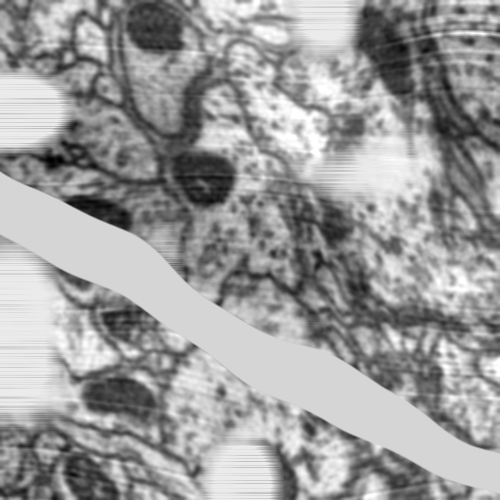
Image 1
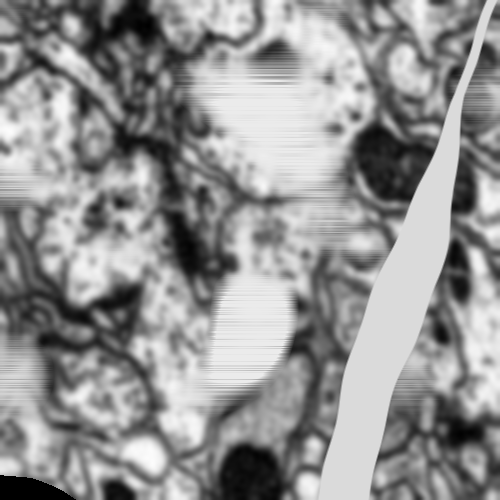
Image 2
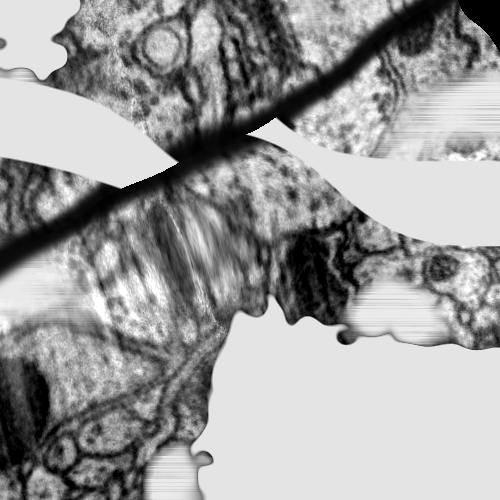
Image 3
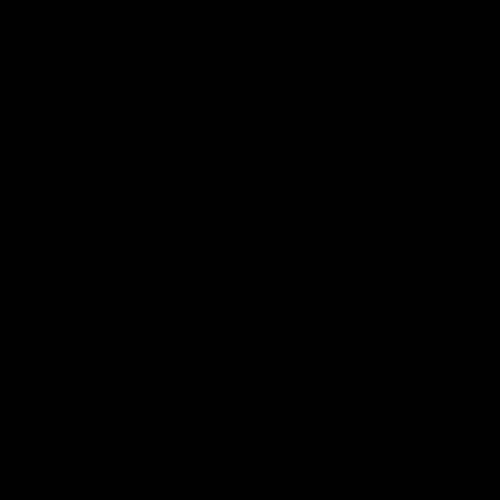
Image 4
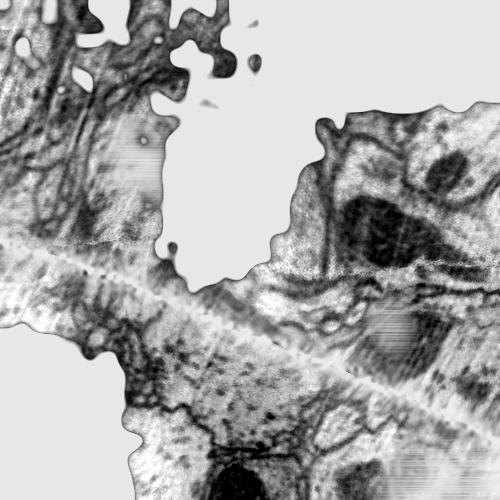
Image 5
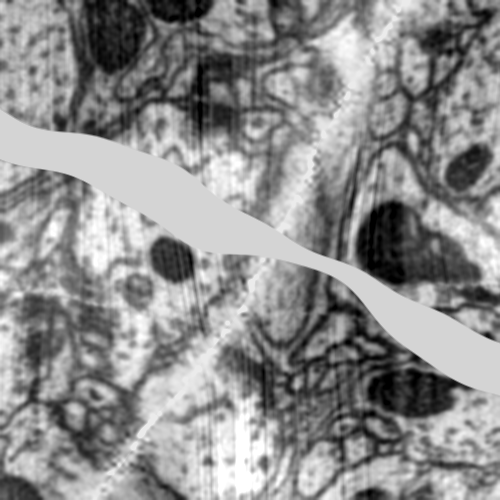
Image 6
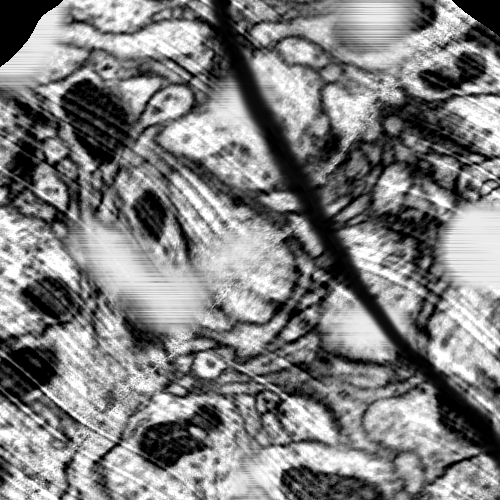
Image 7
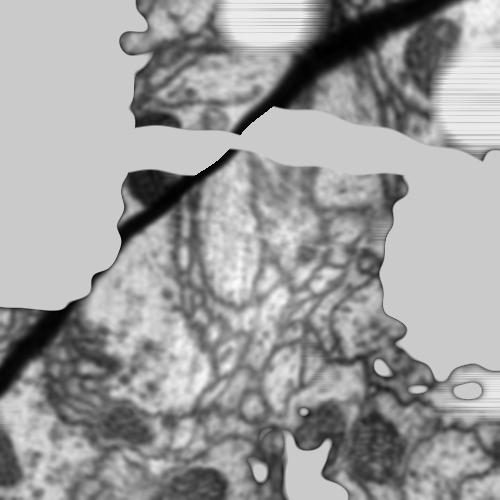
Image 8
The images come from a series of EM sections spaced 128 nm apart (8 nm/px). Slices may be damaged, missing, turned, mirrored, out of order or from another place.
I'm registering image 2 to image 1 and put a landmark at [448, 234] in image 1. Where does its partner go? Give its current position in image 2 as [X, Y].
[49, 197]

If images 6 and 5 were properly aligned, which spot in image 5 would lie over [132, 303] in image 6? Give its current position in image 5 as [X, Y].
[131, 231]

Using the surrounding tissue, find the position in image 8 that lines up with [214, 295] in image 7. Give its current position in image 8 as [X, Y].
[263, 231]

